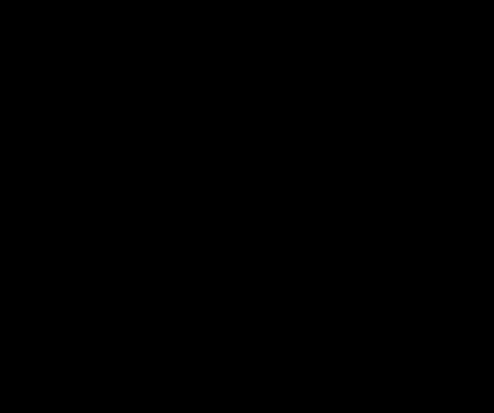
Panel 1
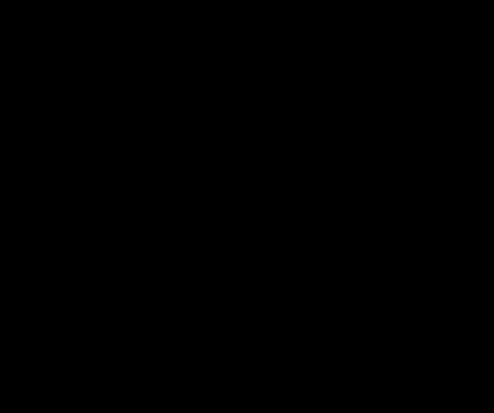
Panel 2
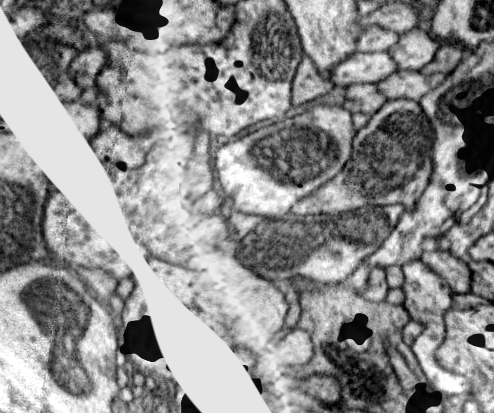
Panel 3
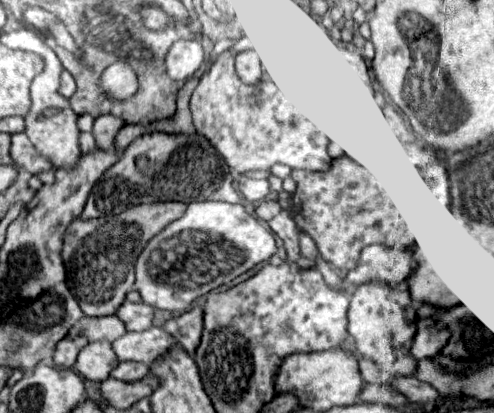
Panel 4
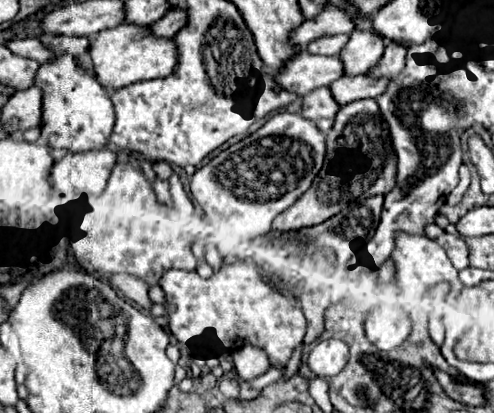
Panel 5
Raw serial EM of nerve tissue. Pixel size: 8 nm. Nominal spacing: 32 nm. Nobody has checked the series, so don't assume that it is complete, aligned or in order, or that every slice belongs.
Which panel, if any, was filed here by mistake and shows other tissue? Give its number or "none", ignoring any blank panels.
none

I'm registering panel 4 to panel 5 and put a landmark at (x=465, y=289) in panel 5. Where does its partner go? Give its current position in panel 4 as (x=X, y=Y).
(x=15, y=114)

